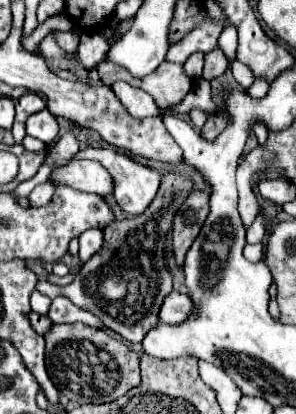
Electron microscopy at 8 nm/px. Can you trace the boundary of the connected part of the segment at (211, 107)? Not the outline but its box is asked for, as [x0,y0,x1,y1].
[170,78,223,114]

